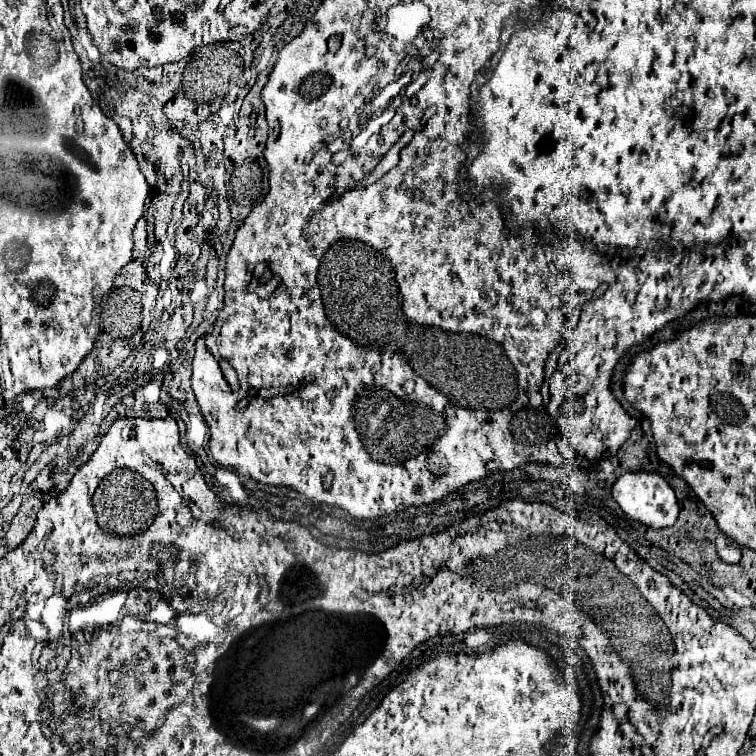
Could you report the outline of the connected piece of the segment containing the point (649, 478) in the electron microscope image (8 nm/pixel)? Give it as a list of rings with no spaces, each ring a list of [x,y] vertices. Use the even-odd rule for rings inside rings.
[[[626,472],[626,474],[618,476],[618,480],[614,482],[612,496],[620,504],[620,508],[624,510],[626,516],[630,516],[632,520],[636,520],[636,522],[640,522],[640,524],[644,524],[648,528],[660,530],[660,528],[672,526],[676,522],[676,518],[678,518],[678,500],[674,496],[674,490],[658,474]]]

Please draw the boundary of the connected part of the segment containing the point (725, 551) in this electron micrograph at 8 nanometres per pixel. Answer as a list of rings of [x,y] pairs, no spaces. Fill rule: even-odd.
[[[732,544],[720,548],[720,550],[718,550],[718,556],[720,556],[724,562],[728,562],[728,564],[738,564],[740,558],[742,558],[740,548],[738,548],[738,546],[732,546]]]

